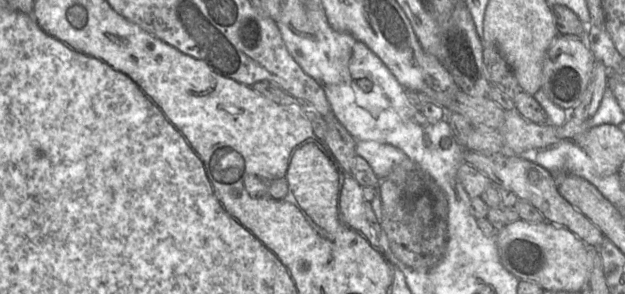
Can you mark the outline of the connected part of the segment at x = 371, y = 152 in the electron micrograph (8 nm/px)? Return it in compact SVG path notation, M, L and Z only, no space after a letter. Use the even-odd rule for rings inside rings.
M357 141L356 153L369 163L378 179L408 158L401 149L377 141Z

